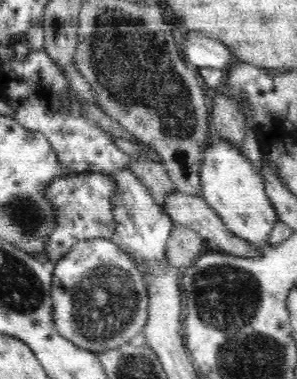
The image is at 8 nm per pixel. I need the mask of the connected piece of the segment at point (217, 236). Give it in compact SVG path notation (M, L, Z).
M174 189L166 195L166 203L164 203L164 211L171 217L176 225L186 226L193 230L197 235L200 235L204 241L217 244L223 253L228 255L235 255L243 258L260 258L265 255L267 249L270 247L268 243L262 247L249 244L244 239L232 234L220 216L204 201L203 197L196 197L195 195L188 195L182 193L179 189Z

